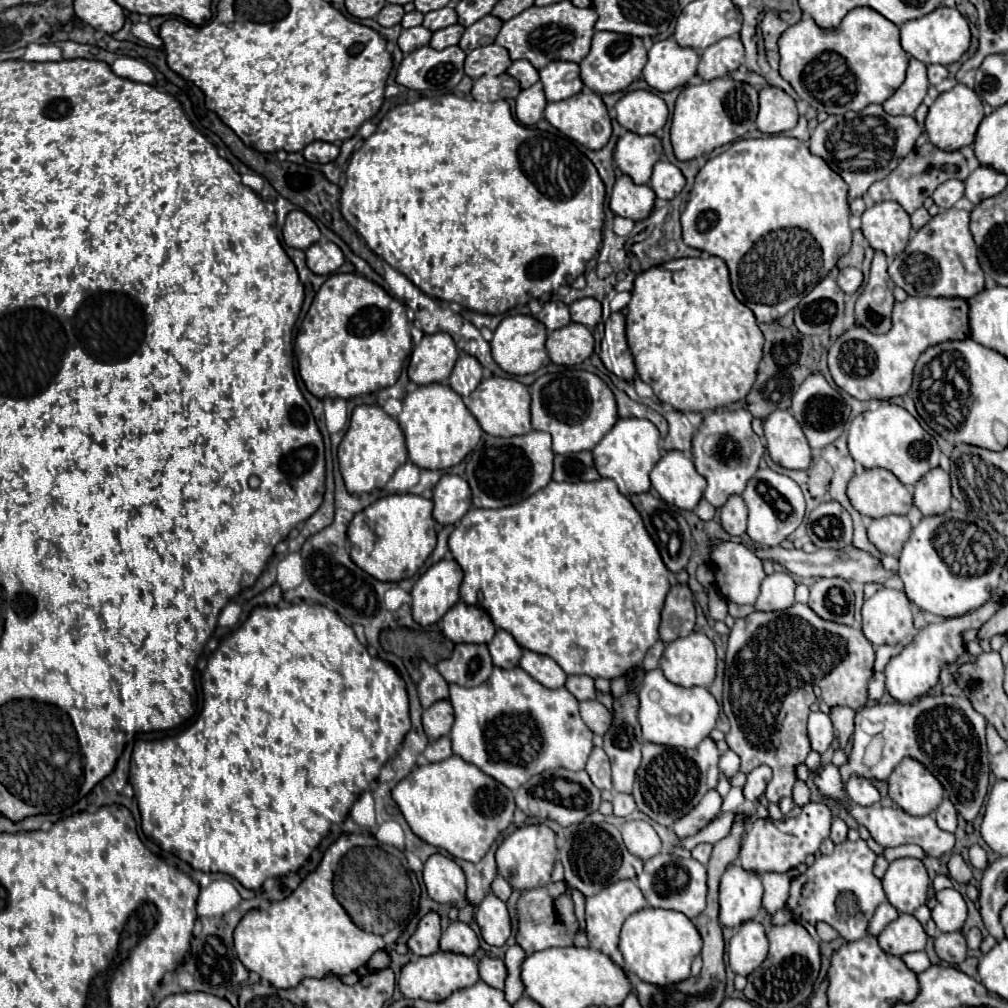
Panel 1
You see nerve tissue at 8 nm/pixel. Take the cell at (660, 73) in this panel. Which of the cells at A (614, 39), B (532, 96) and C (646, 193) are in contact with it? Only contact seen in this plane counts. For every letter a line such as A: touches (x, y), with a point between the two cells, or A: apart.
A: touches (644, 64)
B: apart
C: apart

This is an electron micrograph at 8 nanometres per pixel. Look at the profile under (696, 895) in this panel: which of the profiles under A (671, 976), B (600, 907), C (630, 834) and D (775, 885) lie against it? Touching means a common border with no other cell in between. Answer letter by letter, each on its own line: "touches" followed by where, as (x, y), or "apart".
A: touches (673, 910)
B: touches (642, 893)
C: touches (653, 855)
D: apart

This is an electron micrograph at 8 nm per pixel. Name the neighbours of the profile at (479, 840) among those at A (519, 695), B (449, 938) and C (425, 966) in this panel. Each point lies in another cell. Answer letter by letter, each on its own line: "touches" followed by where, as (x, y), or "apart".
A: touches (484, 772)
B: apart
C: apart

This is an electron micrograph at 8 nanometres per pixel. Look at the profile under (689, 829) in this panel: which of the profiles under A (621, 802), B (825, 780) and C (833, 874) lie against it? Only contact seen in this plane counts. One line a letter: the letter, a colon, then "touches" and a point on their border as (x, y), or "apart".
A: apart
B: apart
C: apart

